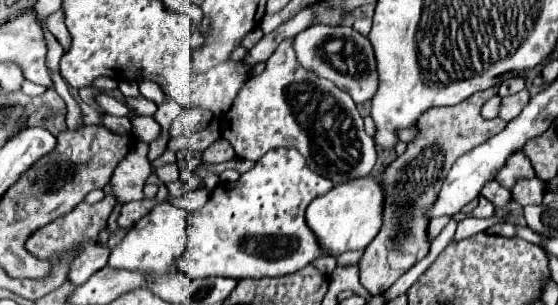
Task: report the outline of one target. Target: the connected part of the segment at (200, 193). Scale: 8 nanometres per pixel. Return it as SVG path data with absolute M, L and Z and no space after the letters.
M206 188L198 189L192 192L188 192L180 198L173 198L169 196L167 202L187 210L187 212L193 212L199 210L209 199L210 193Z

